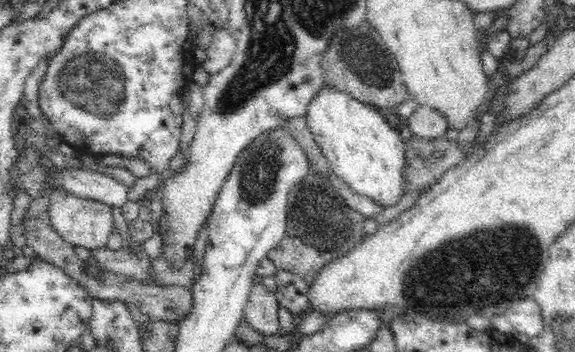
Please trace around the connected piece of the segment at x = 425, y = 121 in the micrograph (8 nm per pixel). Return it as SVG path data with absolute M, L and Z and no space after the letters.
M416 107L406 119L405 127L416 139L438 139L447 131L445 117L428 107Z

